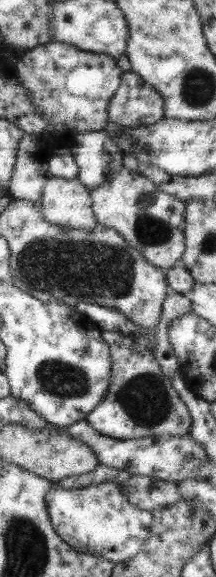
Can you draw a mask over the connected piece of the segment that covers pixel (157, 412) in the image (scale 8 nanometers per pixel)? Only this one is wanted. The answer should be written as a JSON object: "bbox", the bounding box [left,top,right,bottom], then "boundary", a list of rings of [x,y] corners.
{"bbox":[86,331,191,440],"boundary":[[[102,331],[100,336],[109,345],[112,367],[109,391],[86,419],[95,432],[113,440],[187,436],[191,428],[189,410],[162,374],[153,352],[133,337],[117,331]]]}

